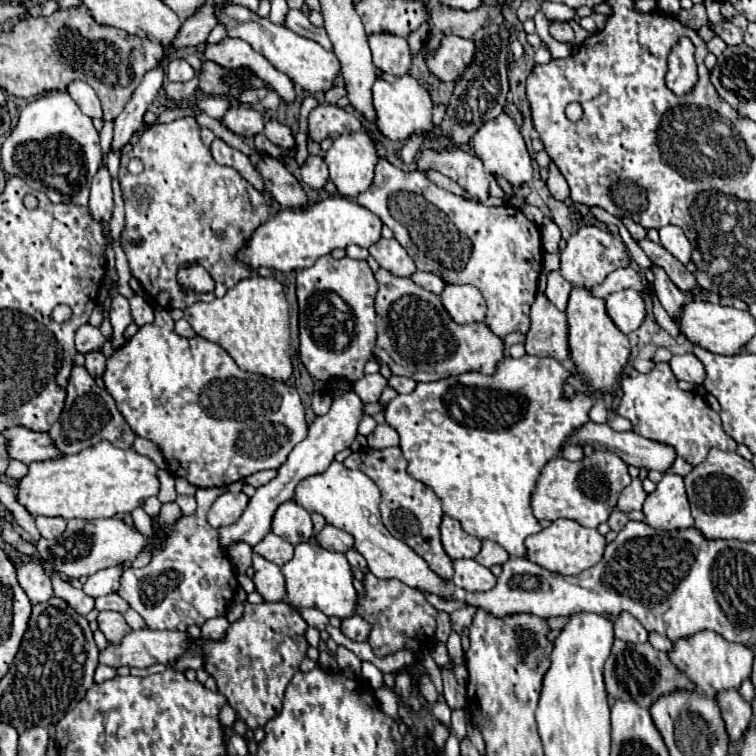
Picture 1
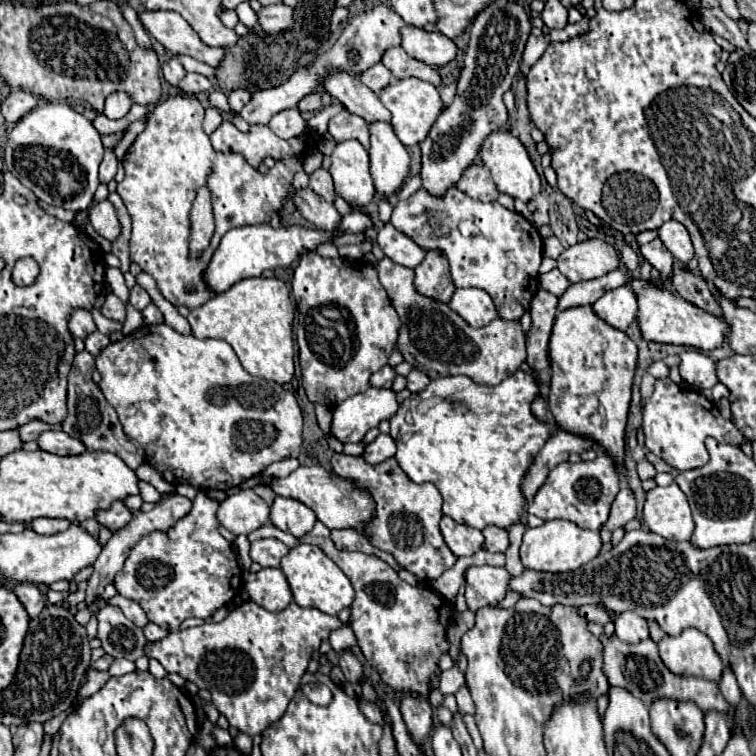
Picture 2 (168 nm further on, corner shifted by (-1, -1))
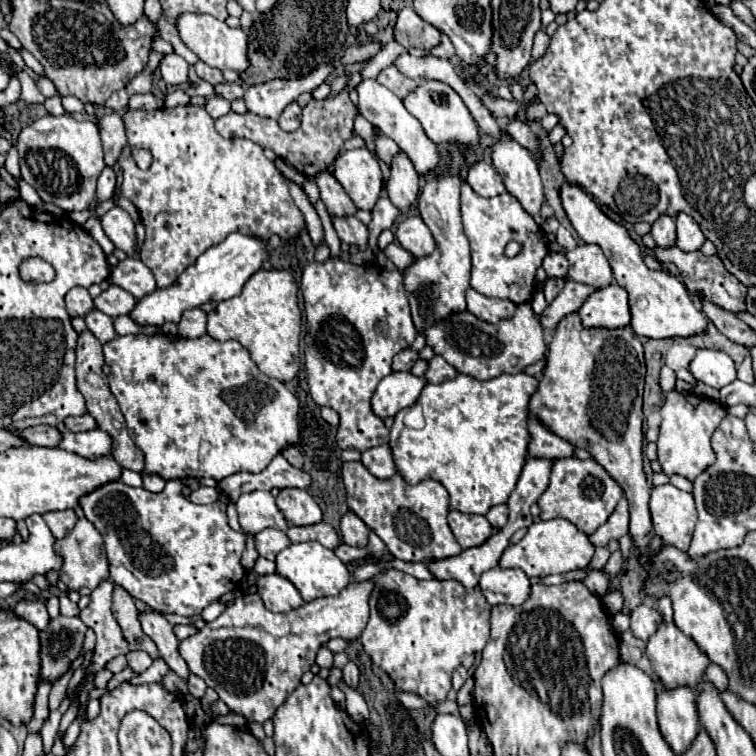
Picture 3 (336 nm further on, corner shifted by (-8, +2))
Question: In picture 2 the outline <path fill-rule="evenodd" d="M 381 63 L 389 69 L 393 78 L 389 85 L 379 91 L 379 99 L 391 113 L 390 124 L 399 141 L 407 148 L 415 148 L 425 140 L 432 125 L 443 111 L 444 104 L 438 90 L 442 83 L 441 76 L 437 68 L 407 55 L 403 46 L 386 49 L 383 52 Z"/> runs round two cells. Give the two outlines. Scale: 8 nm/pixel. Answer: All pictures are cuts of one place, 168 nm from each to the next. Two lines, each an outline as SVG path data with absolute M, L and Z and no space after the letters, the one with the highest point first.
M403 46L390 47L383 52L381 63L389 69L392 76L397 79L416 78L428 81L439 88L441 76L437 68L422 63L407 55Z
M393 77L389 85L379 91L378 96L381 104L391 113L390 124L395 135L407 148L415 148L425 140L444 108L438 88L428 81L416 78L397 79Z

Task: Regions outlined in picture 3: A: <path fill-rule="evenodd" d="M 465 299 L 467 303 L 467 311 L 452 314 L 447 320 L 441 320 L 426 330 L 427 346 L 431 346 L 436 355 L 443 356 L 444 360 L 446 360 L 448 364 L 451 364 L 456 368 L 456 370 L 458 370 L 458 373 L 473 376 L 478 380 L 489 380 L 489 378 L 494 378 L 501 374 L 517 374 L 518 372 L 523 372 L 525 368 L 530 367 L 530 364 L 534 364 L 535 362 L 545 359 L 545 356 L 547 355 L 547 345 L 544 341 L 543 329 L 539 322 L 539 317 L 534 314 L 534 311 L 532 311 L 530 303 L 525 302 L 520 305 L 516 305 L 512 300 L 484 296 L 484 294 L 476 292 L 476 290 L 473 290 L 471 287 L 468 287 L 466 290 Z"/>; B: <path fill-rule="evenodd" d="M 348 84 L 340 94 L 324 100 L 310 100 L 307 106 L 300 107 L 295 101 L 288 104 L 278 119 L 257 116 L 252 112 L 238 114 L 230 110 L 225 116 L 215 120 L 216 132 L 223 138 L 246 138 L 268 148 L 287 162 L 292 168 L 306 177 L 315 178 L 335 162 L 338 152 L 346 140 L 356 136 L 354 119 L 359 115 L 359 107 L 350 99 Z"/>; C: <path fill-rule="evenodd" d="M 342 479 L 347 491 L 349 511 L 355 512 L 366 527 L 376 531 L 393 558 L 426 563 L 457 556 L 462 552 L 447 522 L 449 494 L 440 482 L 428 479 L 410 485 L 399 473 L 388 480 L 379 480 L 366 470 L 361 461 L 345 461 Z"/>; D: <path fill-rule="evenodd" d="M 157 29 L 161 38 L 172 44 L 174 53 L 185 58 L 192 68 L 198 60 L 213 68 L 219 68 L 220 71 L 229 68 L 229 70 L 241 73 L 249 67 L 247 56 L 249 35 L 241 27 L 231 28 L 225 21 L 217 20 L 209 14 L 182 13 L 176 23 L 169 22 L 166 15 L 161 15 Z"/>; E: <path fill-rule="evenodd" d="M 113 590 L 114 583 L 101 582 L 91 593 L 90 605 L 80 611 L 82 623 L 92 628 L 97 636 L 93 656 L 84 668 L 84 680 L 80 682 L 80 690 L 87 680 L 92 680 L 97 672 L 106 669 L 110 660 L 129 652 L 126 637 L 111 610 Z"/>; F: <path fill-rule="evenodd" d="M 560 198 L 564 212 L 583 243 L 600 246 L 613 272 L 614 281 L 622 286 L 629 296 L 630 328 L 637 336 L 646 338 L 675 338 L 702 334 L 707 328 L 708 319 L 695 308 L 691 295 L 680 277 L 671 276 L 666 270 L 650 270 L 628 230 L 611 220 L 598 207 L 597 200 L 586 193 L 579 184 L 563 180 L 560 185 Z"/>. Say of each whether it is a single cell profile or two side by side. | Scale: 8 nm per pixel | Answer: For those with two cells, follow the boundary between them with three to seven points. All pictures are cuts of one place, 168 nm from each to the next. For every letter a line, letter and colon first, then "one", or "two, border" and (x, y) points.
A: two, border (518, 305), (512, 315), (500, 319), (496, 323), (486, 321), (470, 311), (466, 311)
B: two, border (303, 109), (299, 125), (292, 131), (286, 132), (277, 123), (277, 119)
C: one
D: two, border (175, 23), (179, 38), (199, 59)
E: one
F: one

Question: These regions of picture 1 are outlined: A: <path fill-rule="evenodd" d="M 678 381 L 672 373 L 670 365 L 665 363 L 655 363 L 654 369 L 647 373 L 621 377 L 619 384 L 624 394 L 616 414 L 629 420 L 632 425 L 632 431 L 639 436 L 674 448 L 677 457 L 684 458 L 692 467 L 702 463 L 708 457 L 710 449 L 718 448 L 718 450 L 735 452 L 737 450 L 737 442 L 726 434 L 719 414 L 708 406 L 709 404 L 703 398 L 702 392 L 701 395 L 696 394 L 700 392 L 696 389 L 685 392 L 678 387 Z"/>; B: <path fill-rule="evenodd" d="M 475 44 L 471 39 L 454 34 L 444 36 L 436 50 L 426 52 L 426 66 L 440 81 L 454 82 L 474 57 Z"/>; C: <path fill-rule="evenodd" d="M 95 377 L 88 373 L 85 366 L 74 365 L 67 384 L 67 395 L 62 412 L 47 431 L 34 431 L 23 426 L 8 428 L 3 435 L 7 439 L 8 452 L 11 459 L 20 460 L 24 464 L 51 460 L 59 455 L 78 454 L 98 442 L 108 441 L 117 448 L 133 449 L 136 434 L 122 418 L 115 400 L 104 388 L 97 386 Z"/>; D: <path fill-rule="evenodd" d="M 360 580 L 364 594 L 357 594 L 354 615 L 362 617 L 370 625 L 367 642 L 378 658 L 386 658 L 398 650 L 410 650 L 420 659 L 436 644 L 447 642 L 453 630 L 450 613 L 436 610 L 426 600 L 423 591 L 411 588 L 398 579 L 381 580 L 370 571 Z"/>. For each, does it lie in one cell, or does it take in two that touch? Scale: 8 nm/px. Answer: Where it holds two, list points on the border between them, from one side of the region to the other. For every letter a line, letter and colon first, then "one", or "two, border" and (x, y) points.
A: one
B: one
C: two, border (46, 431), (53, 442), (61, 454)
D: two, border (439, 611), (436, 616), (434, 631), (436, 643)

